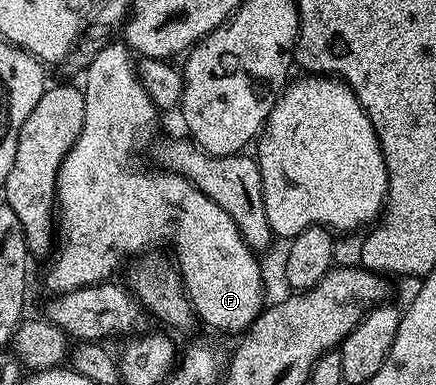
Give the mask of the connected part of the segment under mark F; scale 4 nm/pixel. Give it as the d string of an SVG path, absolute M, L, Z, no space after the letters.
M111 40L104 44L97 56L93 56L82 75L85 124L81 124L81 136L77 136L73 148L69 148L57 176L57 245L50 259L51 267L47 270L47 286L52 295L57 295L108 281L114 275L111 273L130 254L142 255L143 246L151 246L162 238L171 238L175 245L173 262L196 319L215 330L242 335L265 309L260 259L247 246L238 224L229 213L189 180L159 168L135 170L135 142L150 140L157 115L156 106L142 86L136 67L131 47L122 40Z

